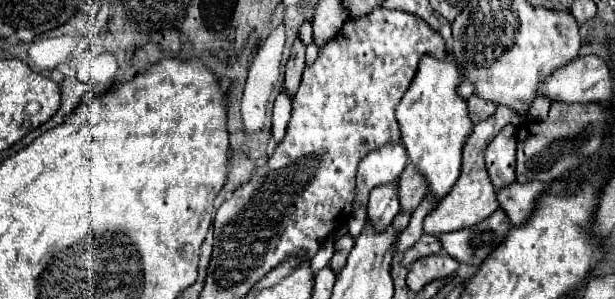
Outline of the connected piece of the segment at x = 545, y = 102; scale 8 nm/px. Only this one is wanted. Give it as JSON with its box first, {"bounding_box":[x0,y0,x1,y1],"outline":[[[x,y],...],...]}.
{"bounding_box":[528,98,550,120],"outline":[[[536,98],[530,106],[528,118],[530,120],[546,120],[548,116],[548,108],[550,108],[550,100],[548,98]]]}

